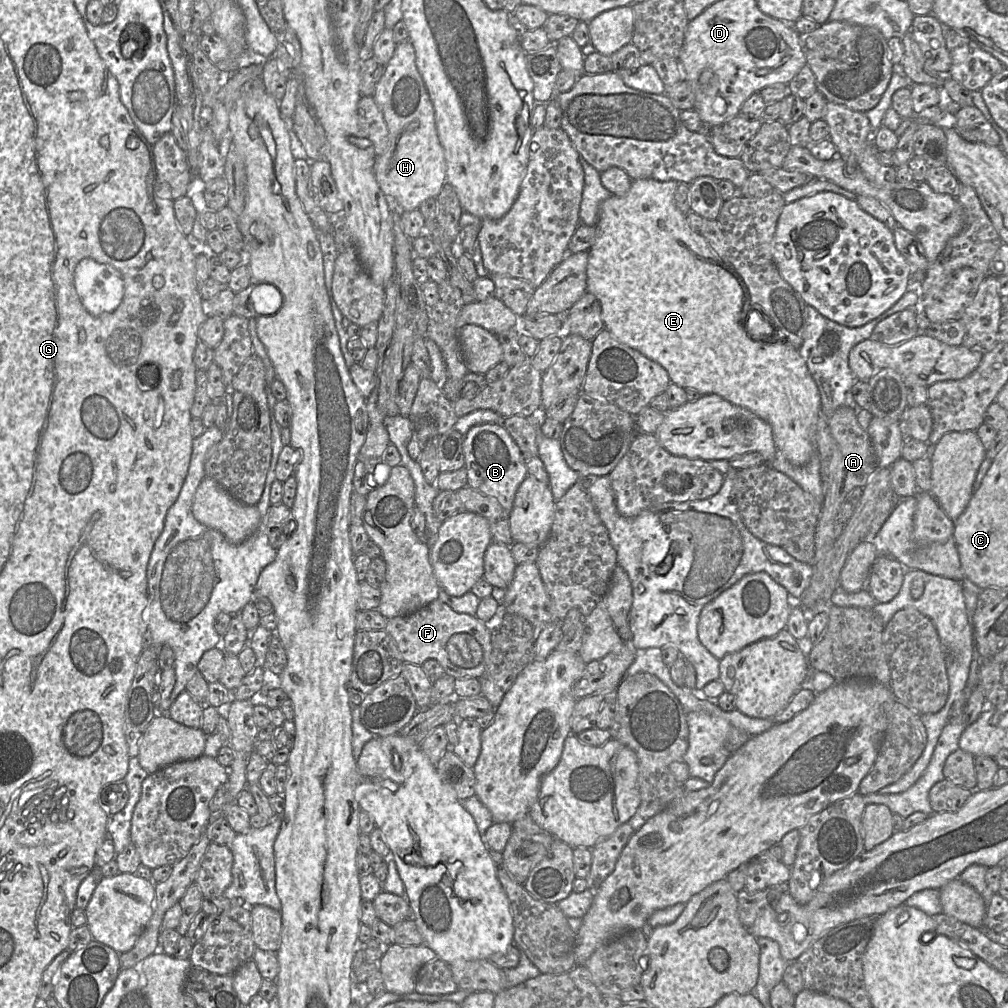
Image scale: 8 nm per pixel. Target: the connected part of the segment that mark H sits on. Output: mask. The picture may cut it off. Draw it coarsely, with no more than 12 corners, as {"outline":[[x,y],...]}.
{"outline":[[409,40],[372,96],[389,132],[375,160],[403,212],[436,198],[446,162]]}

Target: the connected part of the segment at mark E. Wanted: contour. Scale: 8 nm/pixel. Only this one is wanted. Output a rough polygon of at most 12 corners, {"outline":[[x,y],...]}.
{"outline":[[674,180],[600,206],[587,289],[670,381],[816,453],[798,349],[752,338],[734,268]]}

